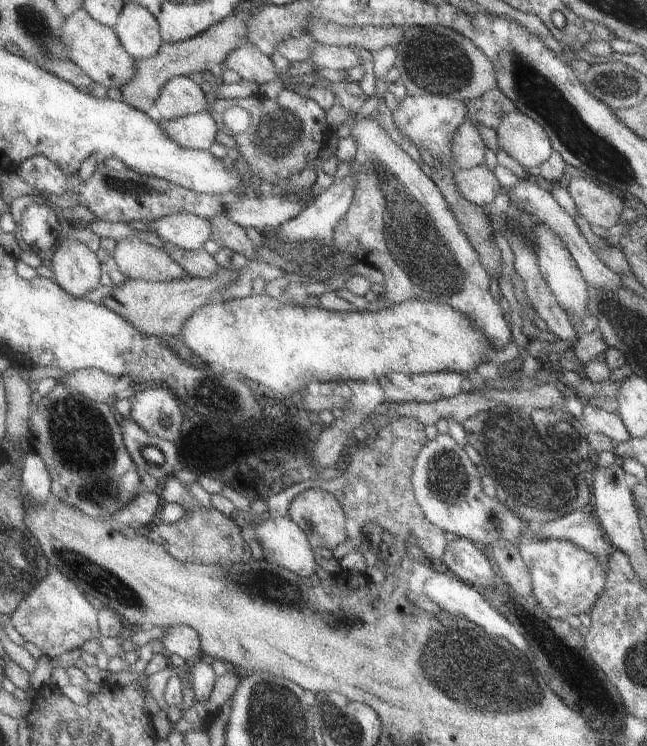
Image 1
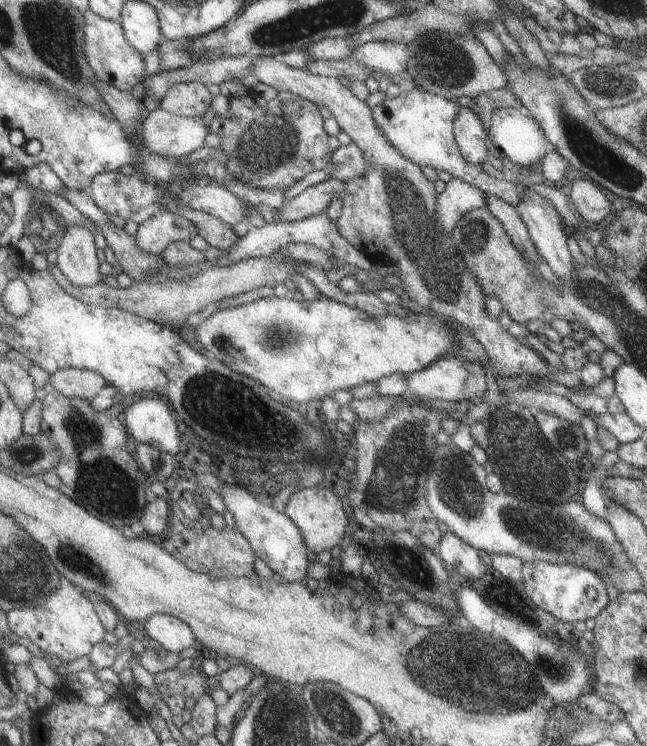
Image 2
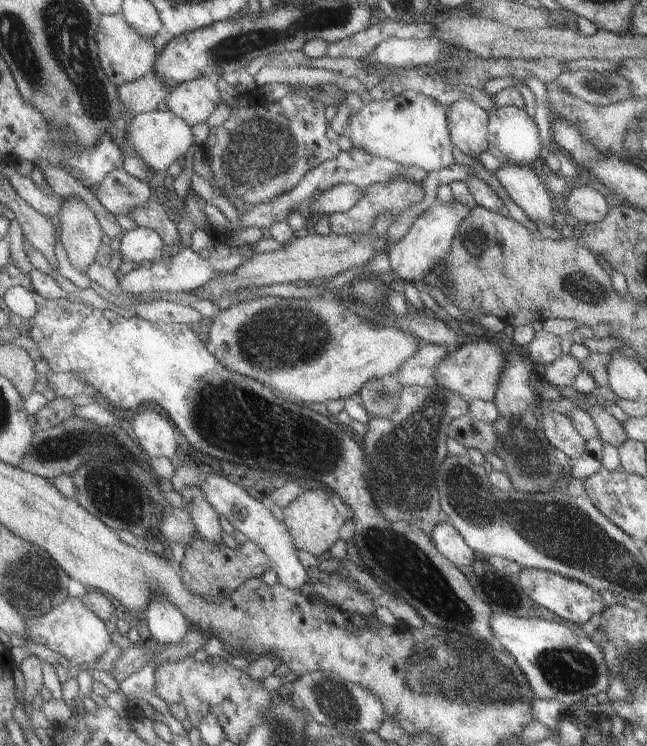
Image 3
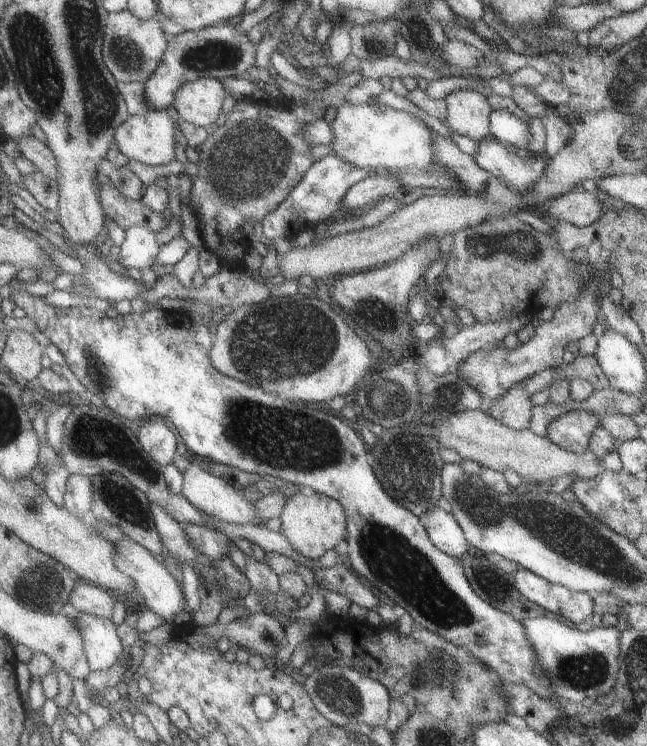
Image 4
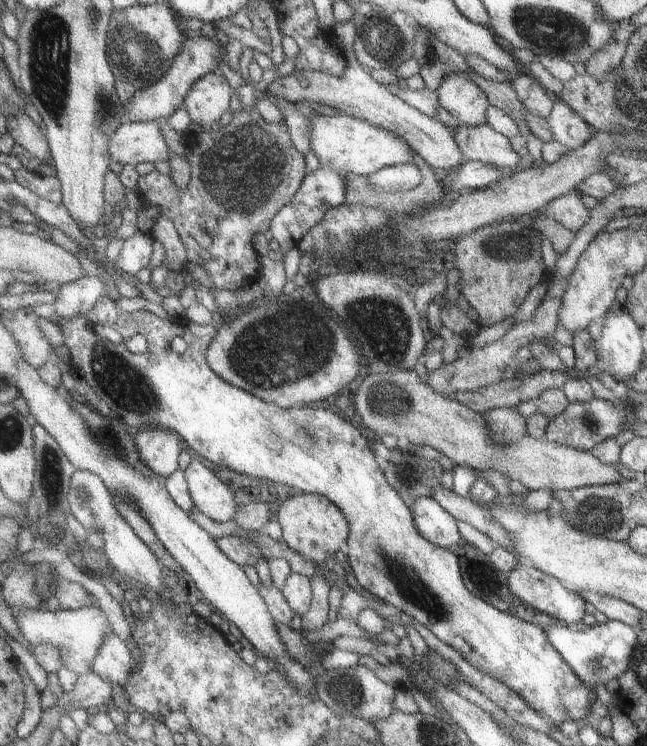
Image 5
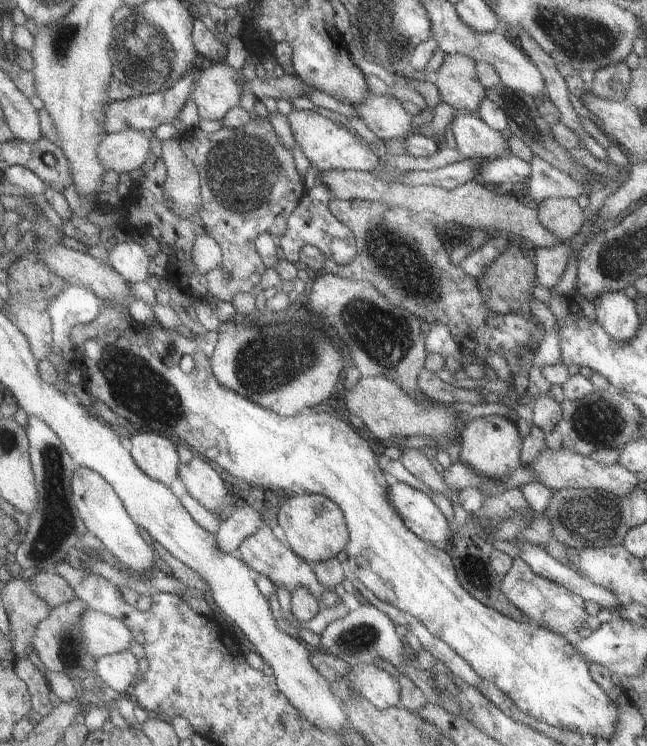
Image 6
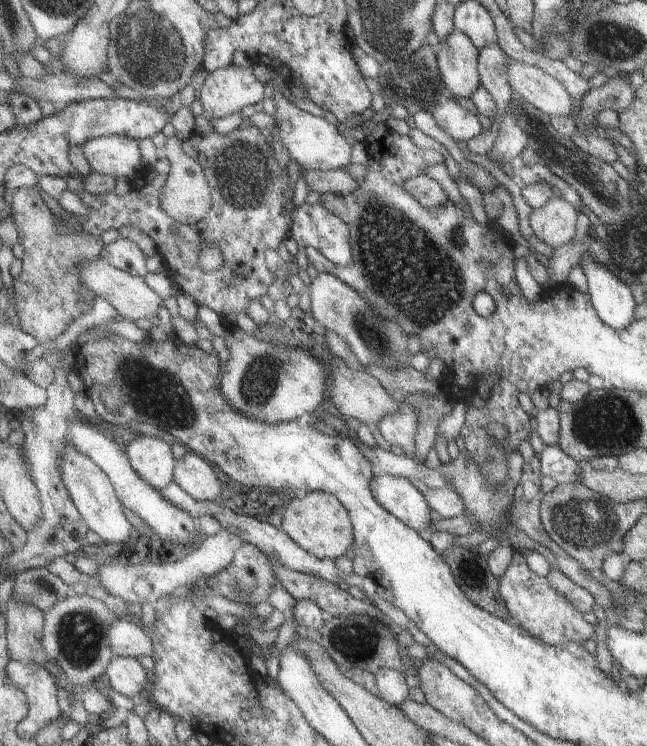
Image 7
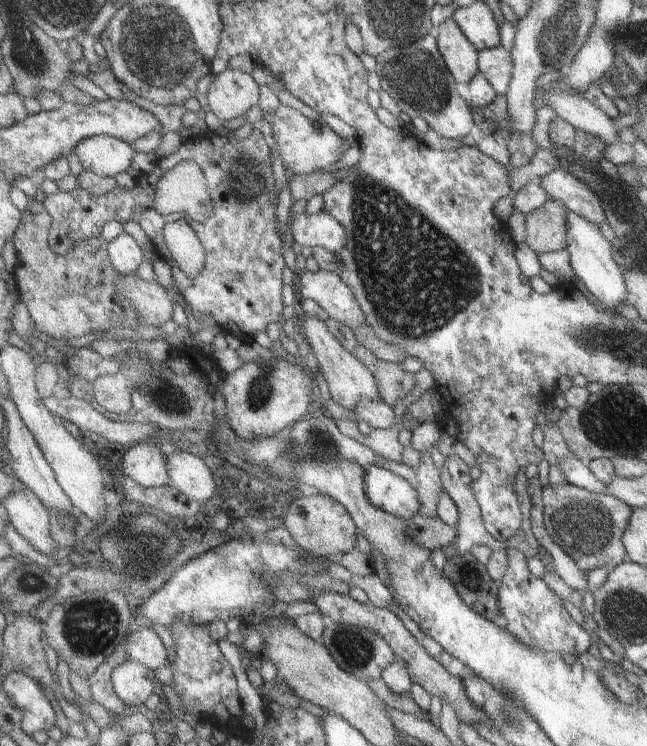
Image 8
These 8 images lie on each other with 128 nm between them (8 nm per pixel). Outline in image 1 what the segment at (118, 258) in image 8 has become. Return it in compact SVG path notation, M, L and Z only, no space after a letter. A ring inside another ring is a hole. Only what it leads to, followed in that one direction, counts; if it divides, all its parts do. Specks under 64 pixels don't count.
M177 212L165 216L165 218L157 220L157 222L151 222L148 226L150 232L155 233L164 244L173 244L177 248L183 248L183 250L203 249L203 246L210 240L211 234L213 234L210 218L204 218L189 212Z

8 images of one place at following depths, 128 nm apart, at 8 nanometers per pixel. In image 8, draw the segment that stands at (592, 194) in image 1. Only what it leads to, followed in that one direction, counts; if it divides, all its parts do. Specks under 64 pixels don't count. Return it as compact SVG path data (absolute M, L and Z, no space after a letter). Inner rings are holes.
M546 199L541 206L525 215L523 242L534 253L549 253L565 247L565 208Z

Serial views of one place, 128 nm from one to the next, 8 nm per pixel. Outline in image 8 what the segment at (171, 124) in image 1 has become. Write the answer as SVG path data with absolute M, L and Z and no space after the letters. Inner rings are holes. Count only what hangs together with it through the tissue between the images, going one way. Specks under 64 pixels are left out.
M97 135L83 140L74 153L84 170L103 177L114 177L125 172L137 154L133 143L109 135Z

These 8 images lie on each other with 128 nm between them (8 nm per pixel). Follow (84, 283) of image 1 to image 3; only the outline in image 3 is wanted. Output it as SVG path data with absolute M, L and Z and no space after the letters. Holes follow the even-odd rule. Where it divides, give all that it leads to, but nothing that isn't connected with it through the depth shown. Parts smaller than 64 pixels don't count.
M69 198L58 217L62 226L60 242L69 262L75 270L85 273L91 264L95 264L99 246L107 241L97 214L79 198Z

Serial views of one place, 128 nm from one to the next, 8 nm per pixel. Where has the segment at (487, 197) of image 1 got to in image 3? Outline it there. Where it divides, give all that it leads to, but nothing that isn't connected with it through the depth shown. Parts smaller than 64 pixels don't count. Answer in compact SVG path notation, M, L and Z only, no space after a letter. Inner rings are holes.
M452 198L451 204L446 206L438 201L427 208L417 218L407 230L407 233L387 252L389 262L389 272L397 274L397 277L403 281L420 281L421 276L429 274L439 258L444 258L450 246L451 239L459 226L459 222L469 214L469 207Z

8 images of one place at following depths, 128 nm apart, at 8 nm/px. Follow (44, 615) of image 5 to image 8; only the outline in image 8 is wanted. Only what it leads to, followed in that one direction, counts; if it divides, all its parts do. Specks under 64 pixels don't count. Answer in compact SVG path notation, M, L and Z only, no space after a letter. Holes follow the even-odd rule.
M151 627L129 632L125 636L125 648L130 659L137 660L153 670L169 665L167 648Z

